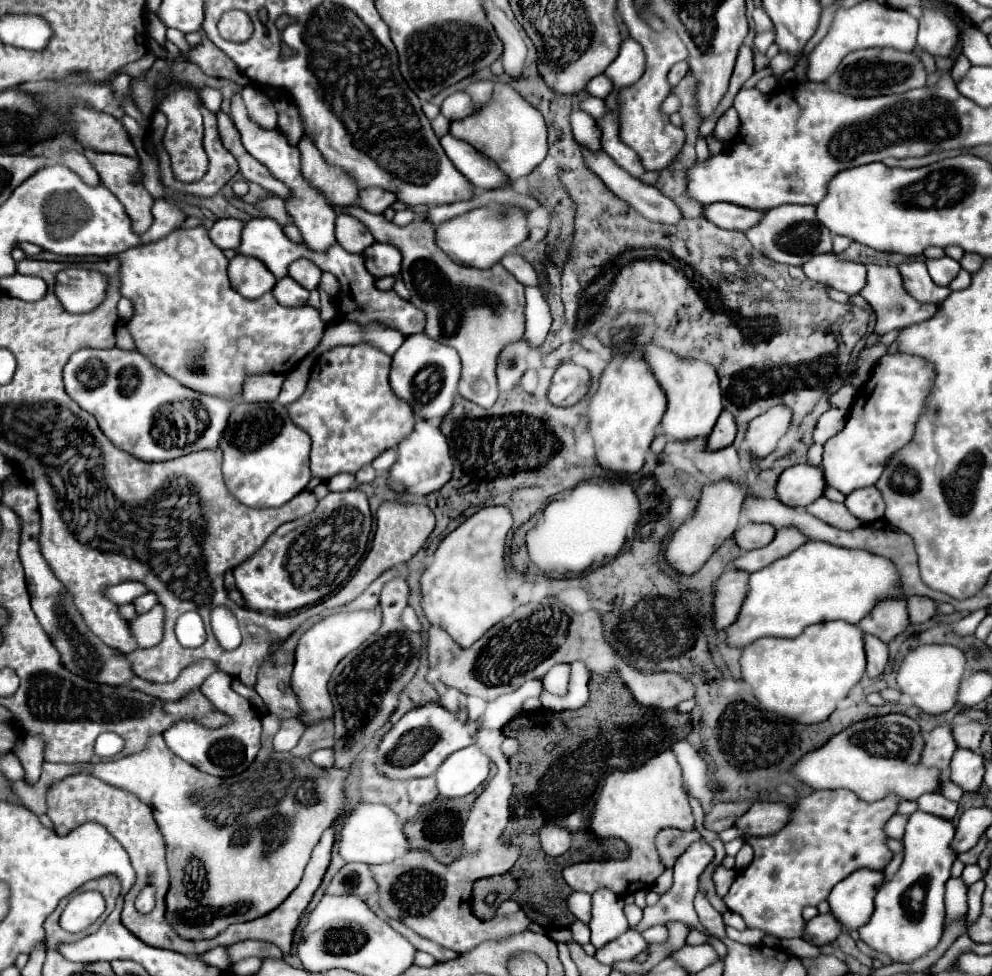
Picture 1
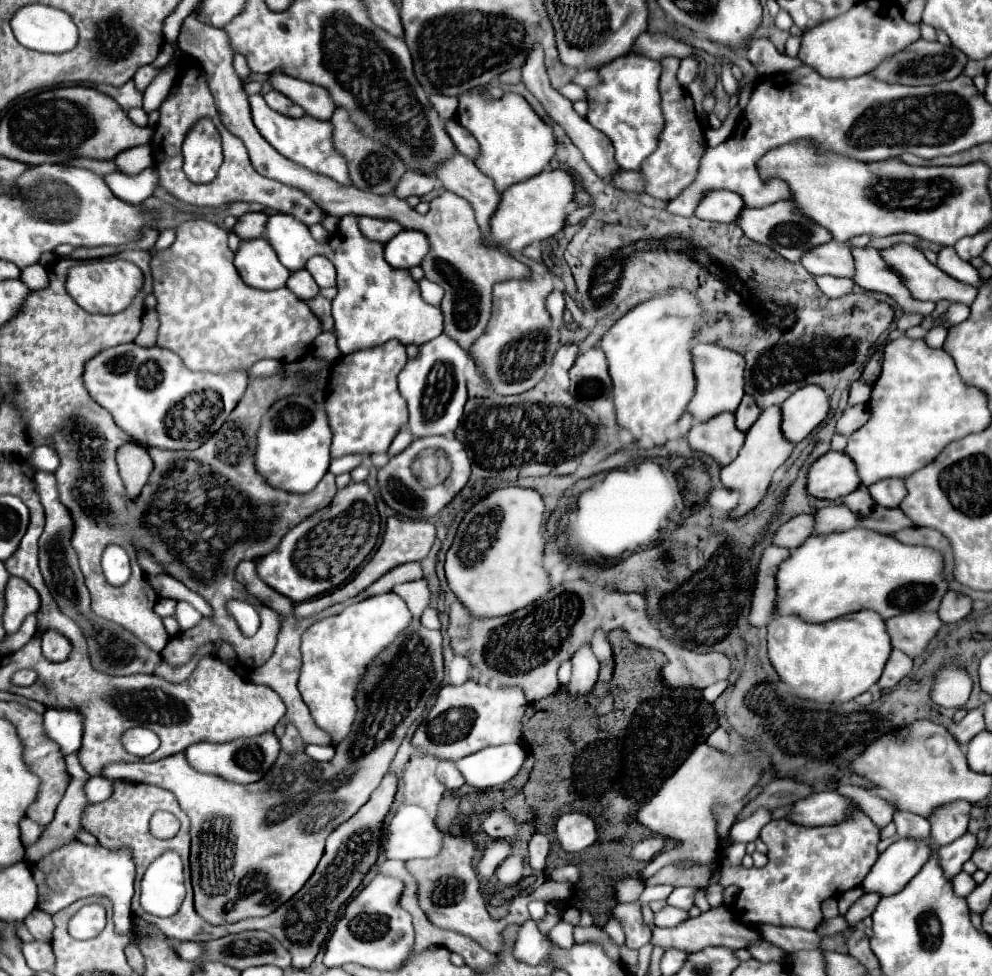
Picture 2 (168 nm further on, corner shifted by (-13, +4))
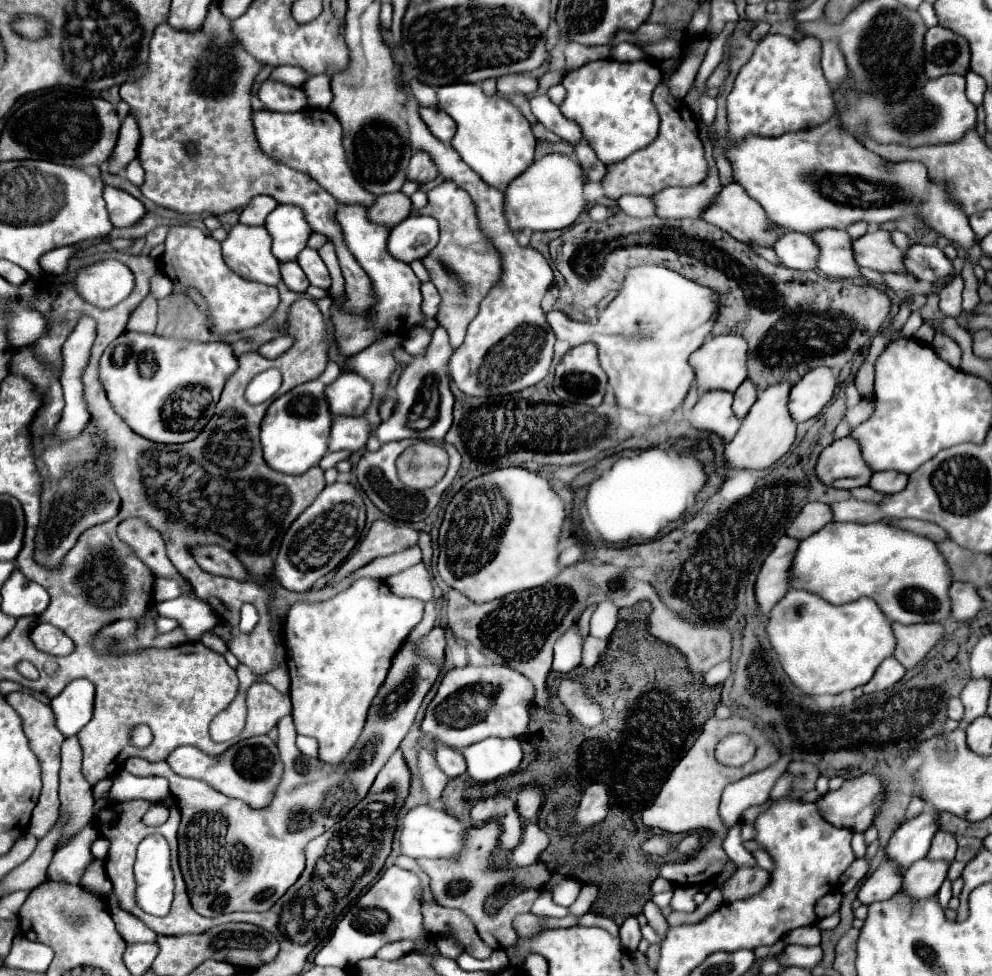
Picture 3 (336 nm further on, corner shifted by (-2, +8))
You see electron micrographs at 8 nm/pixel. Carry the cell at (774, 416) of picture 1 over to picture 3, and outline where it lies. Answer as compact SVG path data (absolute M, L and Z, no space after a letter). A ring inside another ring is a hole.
M813 368L803 376L791 390L789 412L795 422L805 422L815 418L823 406L833 398L837 386L837 376L831 368Z

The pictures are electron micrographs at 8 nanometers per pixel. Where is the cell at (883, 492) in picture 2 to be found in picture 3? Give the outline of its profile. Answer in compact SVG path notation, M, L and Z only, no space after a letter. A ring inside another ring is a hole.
M887 470L887 472L875 472L869 486L883 494L895 494L895 492L901 492L907 486L907 482L909 482L907 474Z

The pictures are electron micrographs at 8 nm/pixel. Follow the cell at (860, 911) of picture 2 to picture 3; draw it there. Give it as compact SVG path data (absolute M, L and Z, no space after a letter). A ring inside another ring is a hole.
M885 860L861 886L857 898L863 904L873 904L877 900L889 900L903 886L903 872L891 860Z

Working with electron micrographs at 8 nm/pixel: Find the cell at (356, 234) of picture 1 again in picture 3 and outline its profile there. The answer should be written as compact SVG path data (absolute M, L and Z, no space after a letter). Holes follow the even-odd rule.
M393 192L387 196L379 196L367 212L369 212L369 220L393 228L399 222L403 222L411 214L411 210L413 210L411 198L405 196L403 192Z

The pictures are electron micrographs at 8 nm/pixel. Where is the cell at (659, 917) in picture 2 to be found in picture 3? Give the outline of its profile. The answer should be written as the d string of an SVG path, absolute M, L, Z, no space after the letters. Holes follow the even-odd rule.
M677 886L673 900L671 900L671 908L673 910L683 910L683 912L693 912L697 908L693 896L699 892L699 886Z

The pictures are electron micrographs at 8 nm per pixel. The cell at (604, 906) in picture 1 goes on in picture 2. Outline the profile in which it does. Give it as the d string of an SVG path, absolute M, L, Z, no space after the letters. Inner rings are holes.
M620 878L618 882L612 884L612 898L618 904L634 904L640 898L642 890L644 890L644 882L642 880Z

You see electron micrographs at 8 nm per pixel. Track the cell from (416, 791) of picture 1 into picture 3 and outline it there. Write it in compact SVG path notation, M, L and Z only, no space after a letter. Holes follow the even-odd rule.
M439 746L437 748L437 762L439 768L449 776L449 778L457 778L465 772L465 760L463 760L463 752L449 748L449 746Z

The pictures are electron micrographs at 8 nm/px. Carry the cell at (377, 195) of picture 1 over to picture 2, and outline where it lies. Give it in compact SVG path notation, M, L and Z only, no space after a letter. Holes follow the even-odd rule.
M406 172L402 180L398 182L398 188L394 188L394 196L398 198L408 198L408 196L424 196L430 190L436 188L436 178L432 176L422 176L418 172Z

